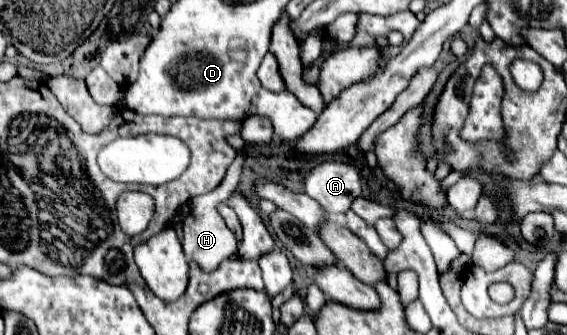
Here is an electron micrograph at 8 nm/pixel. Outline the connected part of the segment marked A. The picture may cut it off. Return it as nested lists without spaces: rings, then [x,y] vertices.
[[[324,161],[324,163],[318,163],[306,177],[306,195],[310,195],[312,199],[316,199],[324,211],[330,215],[330,217],[336,217],[336,215],[344,215],[352,201],[356,197],[360,197],[360,175],[358,171],[348,165],[348,163],[336,163],[336,161]]]

